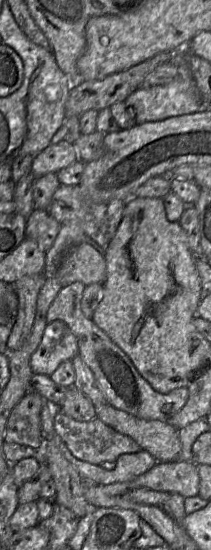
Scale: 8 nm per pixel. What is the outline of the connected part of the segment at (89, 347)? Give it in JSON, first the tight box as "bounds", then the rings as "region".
{"bounds":[46,282,189,422],"region":[[[74,282],[64,286],[50,305],[46,322],[64,322],[75,335],[78,356],[92,370],[97,385],[108,403],[115,408],[144,420],[168,422],[187,403],[189,392],[186,387],[162,394],[154,390],[140,375],[130,358],[81,310],[85,285]]]}

